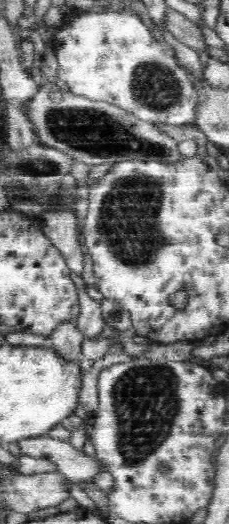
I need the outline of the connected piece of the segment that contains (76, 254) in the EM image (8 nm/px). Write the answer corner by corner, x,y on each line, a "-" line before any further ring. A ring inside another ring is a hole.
69,209
42,213
43,232
51,238
65,257
68,267
79,276
83,276
82,247
77,239
76,215

